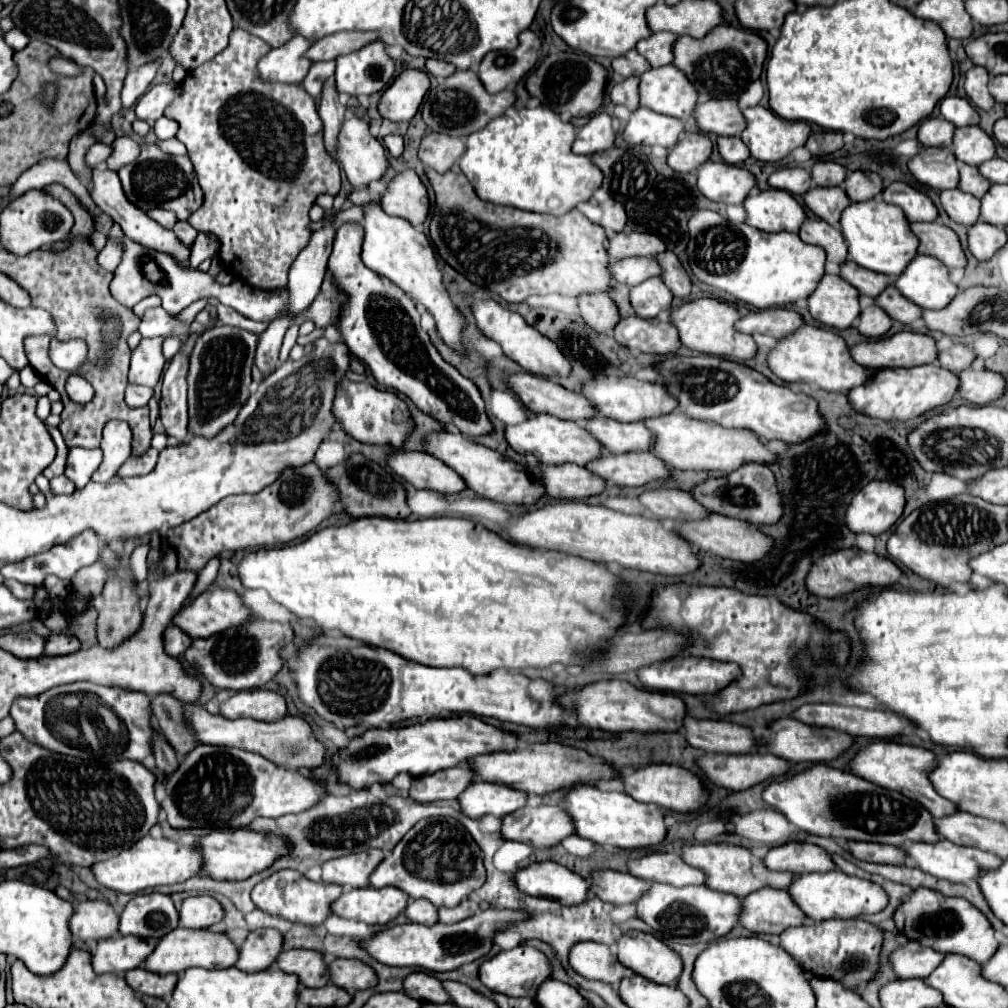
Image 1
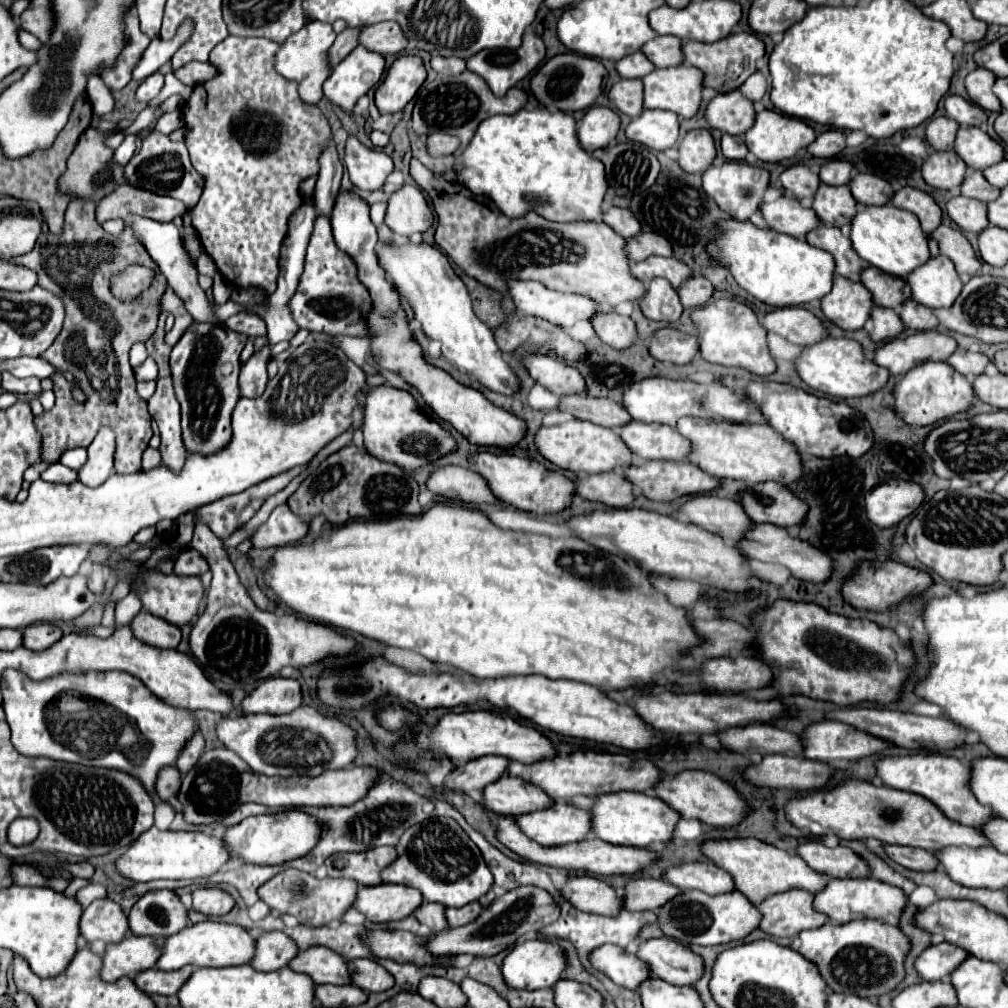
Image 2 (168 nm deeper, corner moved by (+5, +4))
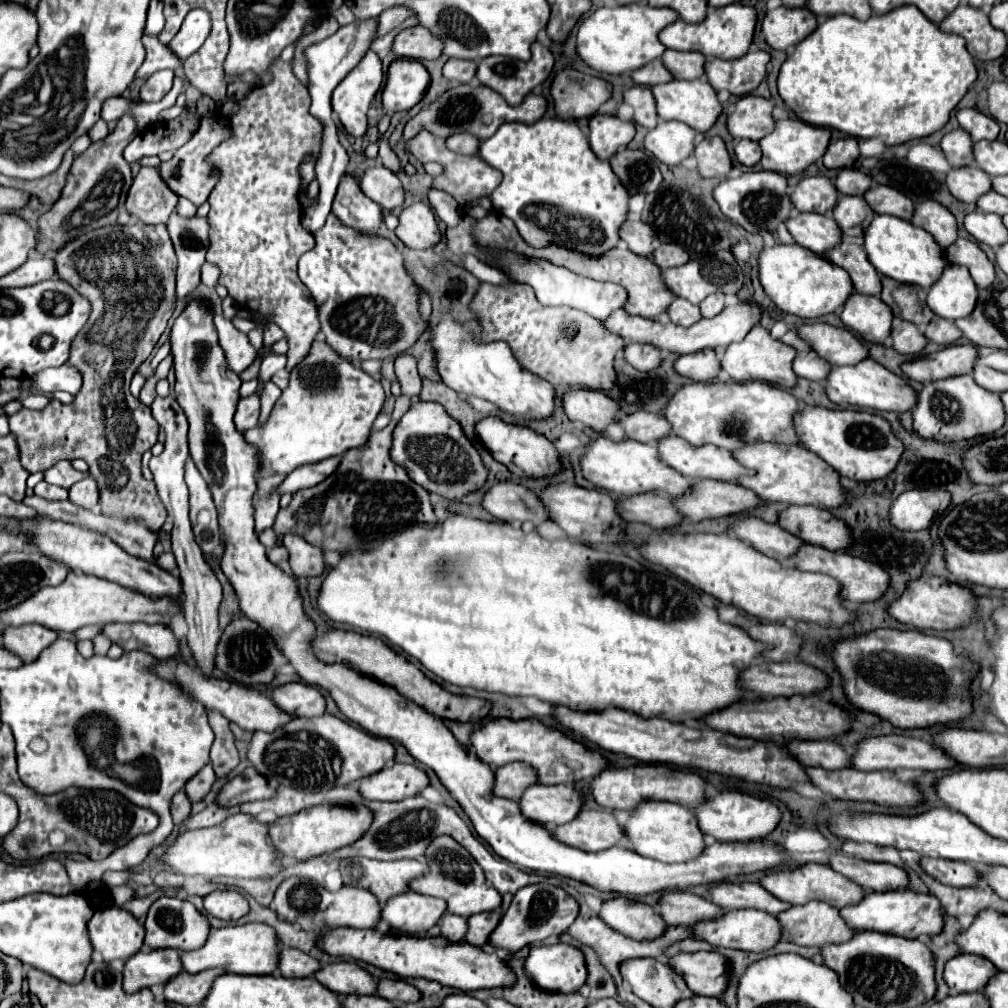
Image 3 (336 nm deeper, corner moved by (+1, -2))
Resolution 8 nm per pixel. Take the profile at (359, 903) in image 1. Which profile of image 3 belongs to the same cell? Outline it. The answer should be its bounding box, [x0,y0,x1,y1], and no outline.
[382,892,444,934]

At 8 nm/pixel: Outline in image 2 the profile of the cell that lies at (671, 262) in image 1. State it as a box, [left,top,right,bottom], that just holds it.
[678,276,714,308]

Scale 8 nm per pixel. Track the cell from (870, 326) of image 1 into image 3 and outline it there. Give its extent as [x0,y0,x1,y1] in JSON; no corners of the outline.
[890,318,928,354]

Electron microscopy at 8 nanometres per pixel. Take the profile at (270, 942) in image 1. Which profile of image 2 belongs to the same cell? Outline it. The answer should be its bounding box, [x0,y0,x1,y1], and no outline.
[250,932,298,972]

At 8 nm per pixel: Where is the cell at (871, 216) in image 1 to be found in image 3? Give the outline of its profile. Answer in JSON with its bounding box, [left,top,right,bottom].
[864,214,944,288]

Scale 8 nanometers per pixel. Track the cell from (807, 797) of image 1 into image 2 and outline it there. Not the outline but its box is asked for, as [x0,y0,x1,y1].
[786,780,990,854]

